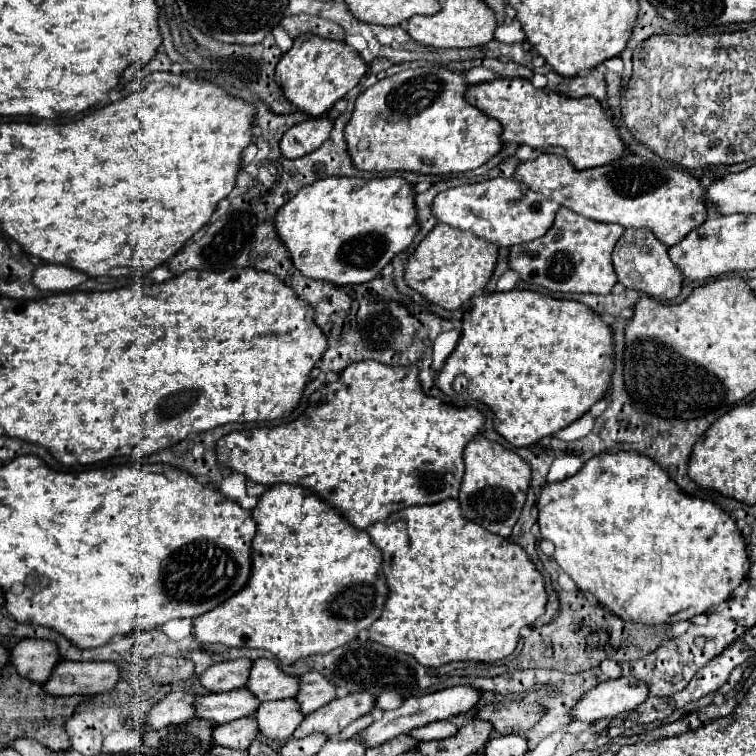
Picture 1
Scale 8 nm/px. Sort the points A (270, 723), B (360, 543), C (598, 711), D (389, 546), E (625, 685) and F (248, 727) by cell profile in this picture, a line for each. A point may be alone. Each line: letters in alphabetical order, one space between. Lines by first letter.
A
B
C E
D
F

